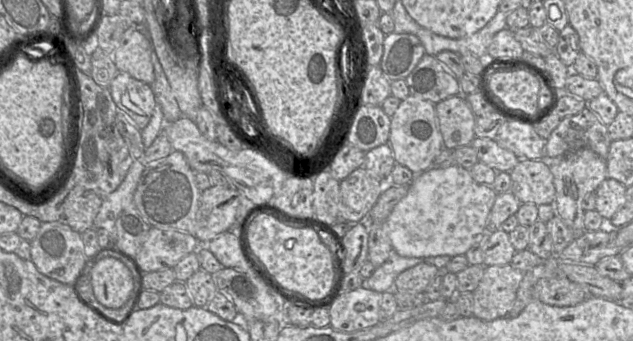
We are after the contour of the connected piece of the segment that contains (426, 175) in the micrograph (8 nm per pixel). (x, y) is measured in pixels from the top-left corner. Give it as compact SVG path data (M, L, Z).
M457 164L446 168L431 167L416 174L406 196L398 202L386 219L387 234L393 252L415 258L464 255L478 238L490 231L489 216L496 196L492 186L477 183L468 169Z

